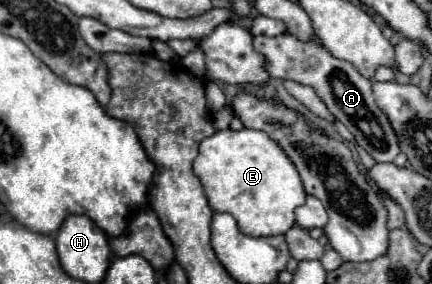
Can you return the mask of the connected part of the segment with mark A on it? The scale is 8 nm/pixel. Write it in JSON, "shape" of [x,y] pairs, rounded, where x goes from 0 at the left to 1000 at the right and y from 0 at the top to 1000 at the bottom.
{"shape":[[[681,120],[648,127],[588,127],[588,176],[616,197],[620,254],[630,275],[676,282],[731,317],[731,331],[755,359],[764,394],[824,479],[824,500],[870,563],[870,570],[907,570],[921,535],[921,479],[903,444],[898,408],[870,373],[861,331],[861,289],[843,275],[810,218],[769,197],[741,148],[708,141],[699,148]]]}

